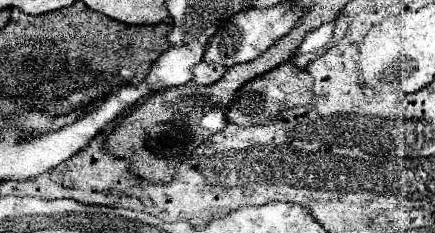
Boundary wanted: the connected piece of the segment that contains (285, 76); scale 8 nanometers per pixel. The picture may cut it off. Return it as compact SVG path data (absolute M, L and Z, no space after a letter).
M291 61L283 63L281 67L245 83L241 87L241 91L237 91L235 101L227 113L227 121L249 127L249 125L267 125L273 119L277 119L277 115L289 107L303 107L311 101L311 91L313 83L311 83L311 75L299 67L293 67Z

